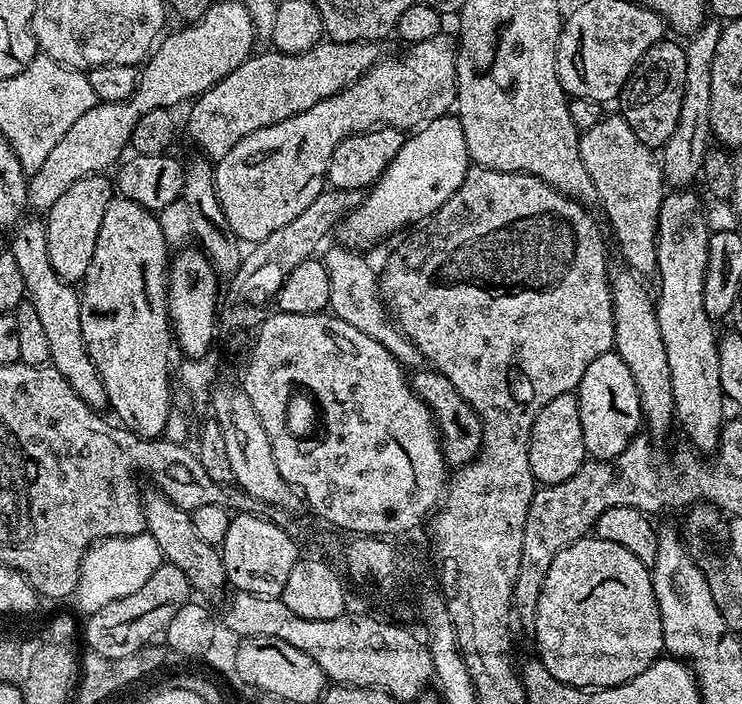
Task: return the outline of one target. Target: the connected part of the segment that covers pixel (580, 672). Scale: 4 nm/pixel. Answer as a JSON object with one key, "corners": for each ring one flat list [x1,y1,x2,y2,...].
{"corners":[[585,538,554,554,550,570,542,582,536,611,536,648,538,659,558,678,558,682,575,688,613,688,638,678,664,652,662,618,654,598,649,565,638,562,630,550,614,546,614,542]]}

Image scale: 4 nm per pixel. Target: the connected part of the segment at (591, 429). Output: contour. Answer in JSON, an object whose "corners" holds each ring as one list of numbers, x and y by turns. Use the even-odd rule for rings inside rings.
{"corners":[[614,350,594,358,594,362,586,366,586,374,582,374,582,382,574,395,580,408,585,453,598,460,612,460,620,456,642,428,638,386,634,386,630,366,626,366]]}

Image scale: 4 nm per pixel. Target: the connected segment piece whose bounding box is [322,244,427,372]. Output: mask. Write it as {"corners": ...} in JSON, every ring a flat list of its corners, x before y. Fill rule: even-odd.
{"corners":[[334,245,322,254,324,265,330,276,330,302,328,303,331,315,341,318,356,330,374,338,394,355,396,361,411,371,419,371,427,365,425,355,396,327,388,311,380,299,379,279,376,270,368,264,361,253,352,251,341,245]]}

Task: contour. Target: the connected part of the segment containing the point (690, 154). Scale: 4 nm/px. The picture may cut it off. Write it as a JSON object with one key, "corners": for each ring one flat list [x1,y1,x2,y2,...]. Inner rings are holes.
{"corners":[[706,22,697,32,691,33,684,53,686,54,686,94,682,102,682,114,674,134,665,142,662,149,664,179,673,189,684,190,701,175,704,156,710,147,710,80,714,70,714,56,718,54,721,25]]}

